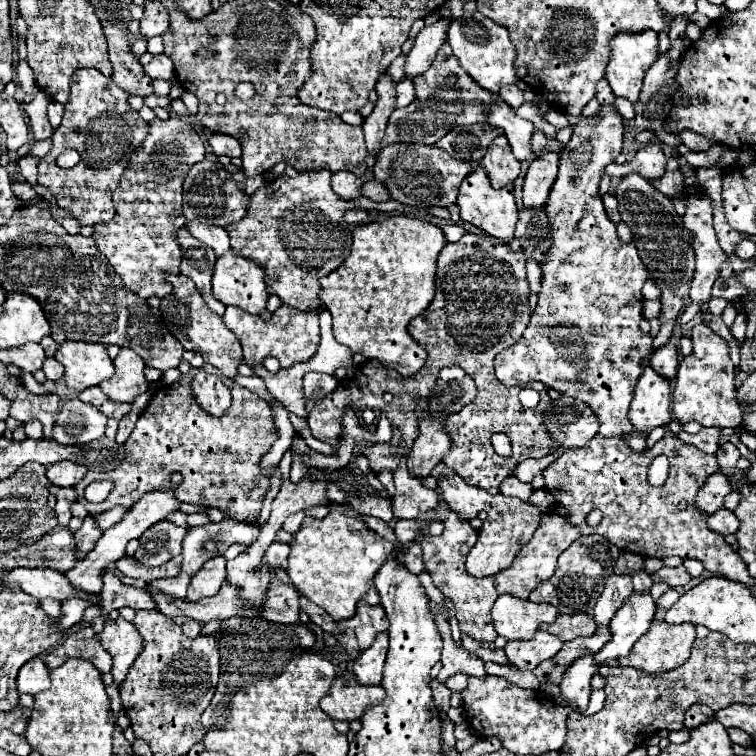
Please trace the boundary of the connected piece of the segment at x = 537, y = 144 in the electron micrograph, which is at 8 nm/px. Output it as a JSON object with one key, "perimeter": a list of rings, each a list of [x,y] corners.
{"perimeter":[[[535,130],[535,132],[533,132],[533,140],[531,140],[531,146],[533,146],[535,156],[543,156],[543,154],[547,154],[545,144],[547,144],[547,136],[545,136],[543,132]]]}

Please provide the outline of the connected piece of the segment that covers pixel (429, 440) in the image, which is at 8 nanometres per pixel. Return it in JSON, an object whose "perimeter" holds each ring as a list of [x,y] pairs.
{"perimeter":[[[425,418],[419,424],[419,436],[413,442],[413,448],[407,458],[407,468],[415,478],[431,476],[433,468],[443,462],[445,454],[451,450],[451,438],[443,432],[439,418]]]}

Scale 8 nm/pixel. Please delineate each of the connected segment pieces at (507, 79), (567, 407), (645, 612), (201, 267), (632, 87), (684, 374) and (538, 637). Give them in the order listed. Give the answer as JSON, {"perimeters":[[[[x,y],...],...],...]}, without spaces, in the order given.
{"perimeters":[[[[467,16],[463,20],[453,20],[447,30],[447,40],[453,48],[453,54],[459,58],[461,66],[467,70],[467,74],[485,90],[499,92],[505,84],[515,84],[519,78],[513,68],[515,60],[515,46],[509,40],[507,28],[495,24],[493,20],[485,16]]],[[[561,396],[551,400],[551,406],[545,408],[543,426],[547,428],[549,438],[557,442],[553,452],[563,454],[567,450],[583,448],[597,434],[599,422],[583,402]]],[[[633,592],[627,600],[627,606],[623,606],[623,610],[619,610],[619,614],[615,614],[611,620],[611,640],[597,654],[593,654],[595,666],[609,658],[627,656],[633,644],[649,630],[653,614],[655,602],[651,594]]],[[[187,228],[179,230],[179,244],[181,244],[181,254],[183,254],[181,272],[195,282],[195,286],[199,288],[207,306],[215,314],[221,316],[225,310],[225,304],[215,300],[211,294],[211,276],[213,276],[213,268],[217,262],[215,252],[207,250],[207,246],[203,246],[203,242],[199,242],[195,236],[191,236],[191,232]]],[[[643,30],[643,32],[633,32],[633,34],[619,32],[611,40],[611,58],[609,58],[609,64],[607,64],[607,70],[605,70],[605,78],[611,84],[613,94],[629,98],[631,102],[637,102],[645,72],[657,60],[657,56],[659,56],[657,32],[653,32],[653,30]]],[[[695,324],[691,334],[693,334],[693,354],[683,358],[679,364],[673,388],[673,416],[681,424],[697,420],[701,426],[737,428],[741,422],[741,408],[735,398],[733,362],[729,358],[727,344],[705,324]]],[[[537,630],[537,634],[531,640],[509,640],[505,644],[505,654],[513,666],[521,670],[533,670],[543,660],[553,658],[561,650],[561,646],[561,638]]]]}

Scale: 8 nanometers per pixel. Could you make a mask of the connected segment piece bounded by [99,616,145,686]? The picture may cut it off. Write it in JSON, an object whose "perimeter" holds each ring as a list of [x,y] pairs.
{"perimeter":[[[121,616],[117,620],[105,622],[103,632],[99,632],[99,640],[103,642],[105,650],[109,650],[113,656],[113,670],[111,670],[113,684],[119,686],[123,682],[127,670],[135,662],[135,658],[141,654],[145,640],[137,632],[137,628]]]}

